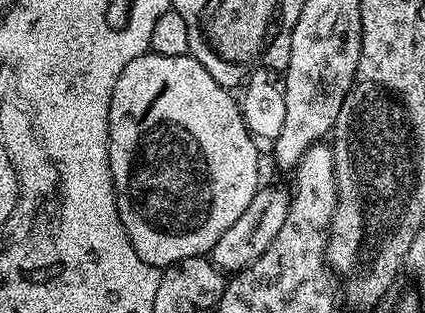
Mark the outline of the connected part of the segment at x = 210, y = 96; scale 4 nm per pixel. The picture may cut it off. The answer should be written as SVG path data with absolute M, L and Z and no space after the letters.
M148 52L125 64L109 108L109 164L121 224L145 264L166 268L186 258L210 255L213 244L259 191L258 145L243 123L236 95L231 94L190 53L161 56Z

